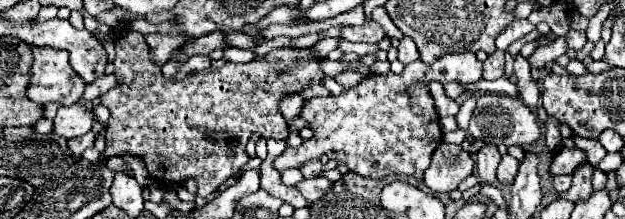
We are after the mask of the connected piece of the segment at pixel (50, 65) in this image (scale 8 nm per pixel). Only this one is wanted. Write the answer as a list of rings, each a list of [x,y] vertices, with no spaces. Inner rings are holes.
[[[37,48],[33,50],[33,64],[31,64],[31,80],[27,86],[27,98],[45,106],[49,102],[57,102],[61,106],[75,104],[85,84],[75,74],[75,70],[69,64],[67,50],[57,48]]]

